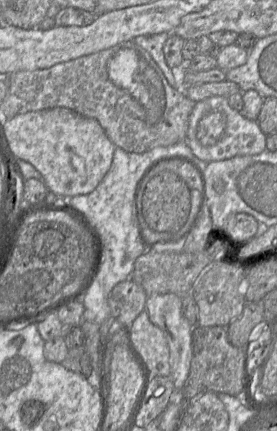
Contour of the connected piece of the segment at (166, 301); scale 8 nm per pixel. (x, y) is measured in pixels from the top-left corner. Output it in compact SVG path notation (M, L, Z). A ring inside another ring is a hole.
M174 293L150 294L145 311L150 321L164 333L170 352L170 378L179 391L189 375L193 325L181 310L181 297Z

